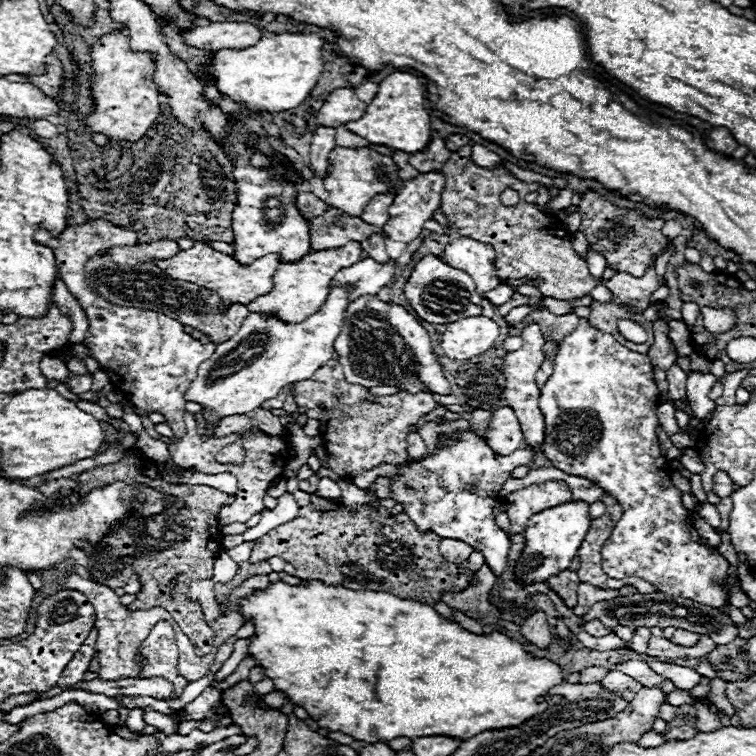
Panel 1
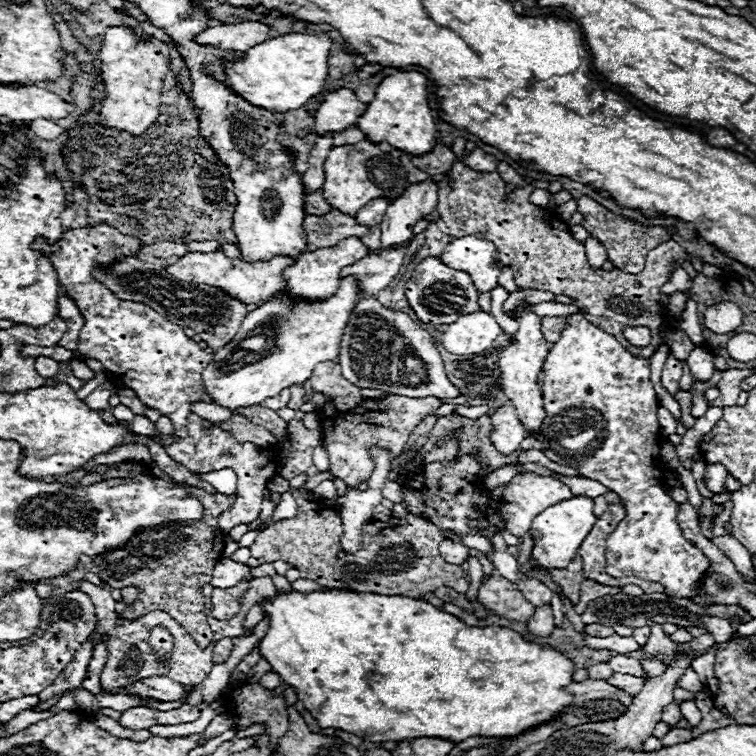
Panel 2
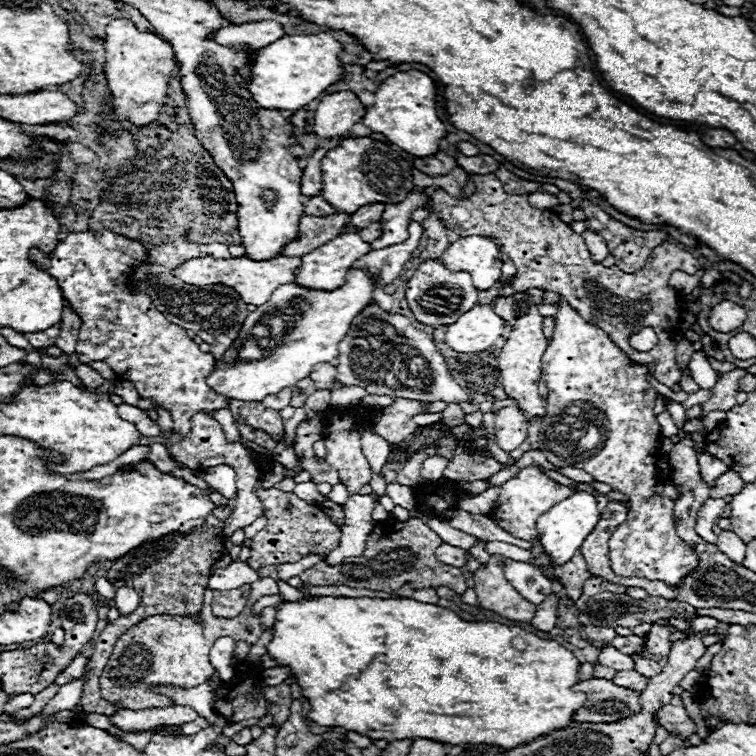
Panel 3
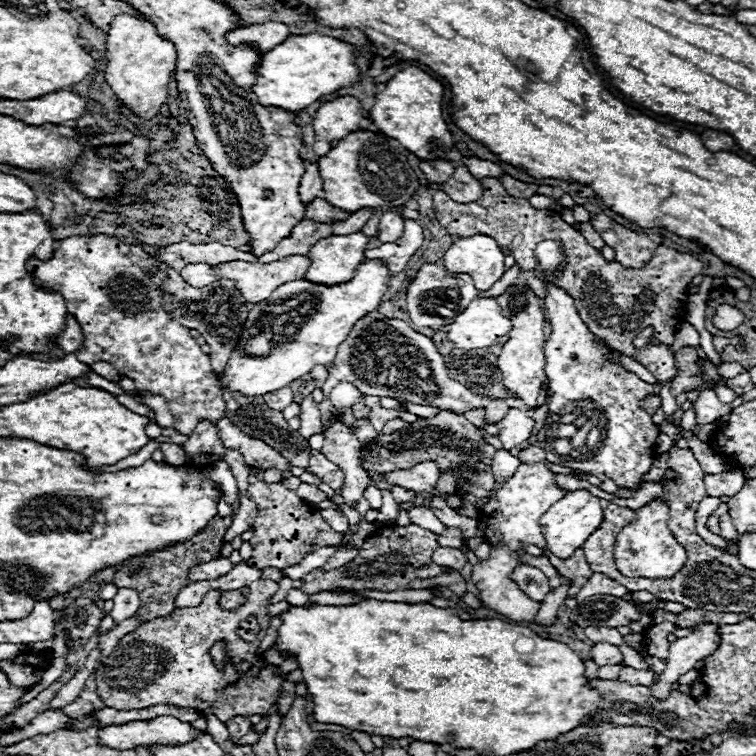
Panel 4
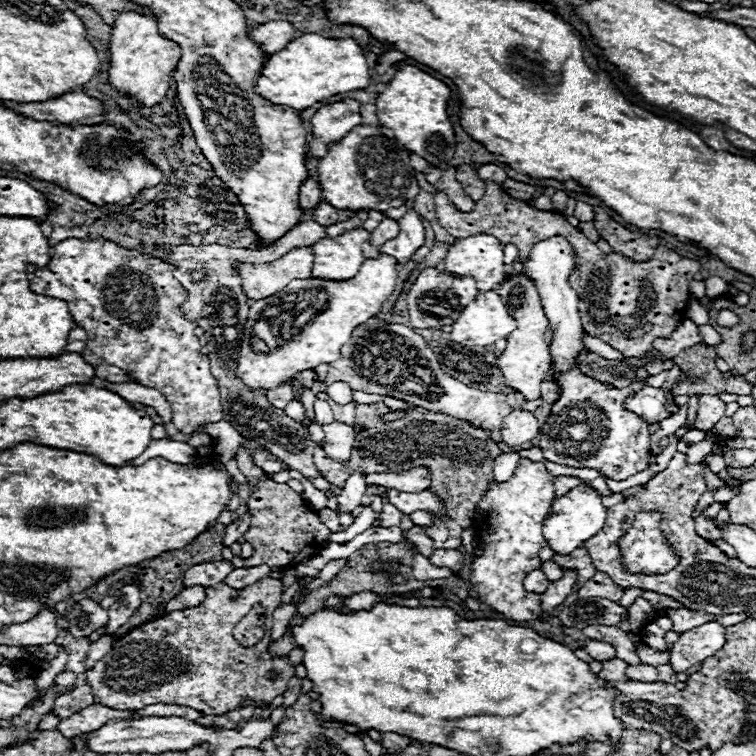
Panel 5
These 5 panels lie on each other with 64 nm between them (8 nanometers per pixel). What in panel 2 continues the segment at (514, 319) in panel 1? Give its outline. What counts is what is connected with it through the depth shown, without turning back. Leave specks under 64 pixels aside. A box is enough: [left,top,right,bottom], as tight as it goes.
[528,302,581,316]

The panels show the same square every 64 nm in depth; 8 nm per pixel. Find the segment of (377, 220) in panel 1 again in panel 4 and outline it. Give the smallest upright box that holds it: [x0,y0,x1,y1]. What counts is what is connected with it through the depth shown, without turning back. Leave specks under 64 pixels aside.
[334,210,376,234]

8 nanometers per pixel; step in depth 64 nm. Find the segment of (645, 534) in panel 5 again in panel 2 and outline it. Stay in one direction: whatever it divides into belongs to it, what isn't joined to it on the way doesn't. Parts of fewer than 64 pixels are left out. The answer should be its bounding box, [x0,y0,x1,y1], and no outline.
[540,314,710,598]

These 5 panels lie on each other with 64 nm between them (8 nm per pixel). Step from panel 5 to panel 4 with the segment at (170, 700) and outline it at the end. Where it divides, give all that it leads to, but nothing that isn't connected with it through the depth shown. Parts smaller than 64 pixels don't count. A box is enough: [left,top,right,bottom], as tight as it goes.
[96,580,286,722]

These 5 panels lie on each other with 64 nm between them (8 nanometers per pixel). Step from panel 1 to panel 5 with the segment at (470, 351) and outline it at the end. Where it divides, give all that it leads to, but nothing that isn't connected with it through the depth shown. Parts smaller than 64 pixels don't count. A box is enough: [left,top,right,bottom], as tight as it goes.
[450,290,516,346]

